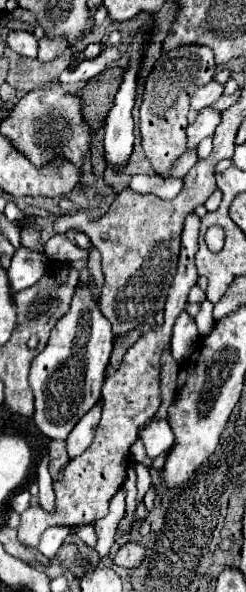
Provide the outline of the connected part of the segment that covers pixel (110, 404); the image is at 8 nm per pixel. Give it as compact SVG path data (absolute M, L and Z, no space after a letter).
M190 214L186 218L184 232L182 232L178 270L166 296L164 324L144 334L124 354L120 368L106 378L102 388L102 420L98 424L94 444L82 456L68 462L68 466L64 468L64 476L54 482L54 494L56 494L54 512L46 512L40 504L34 504L20 514L20 526L16 532L18 532L18 542L24 544L26 548L38 546L38 536L50 526L70 526L70 528L84 526L108 514L110 498L122 488L126 480L126 470L128 470L126 460L130 460L130 446L138 438L138 428L146 424L162 404L162 396L160 396L162 354L166 348L170 348L172 326L176 318L182 314L182 310L186 308L186 296L198 278L196 264L194 264L194 256L198 252L198 230L200 230L200 218Z

